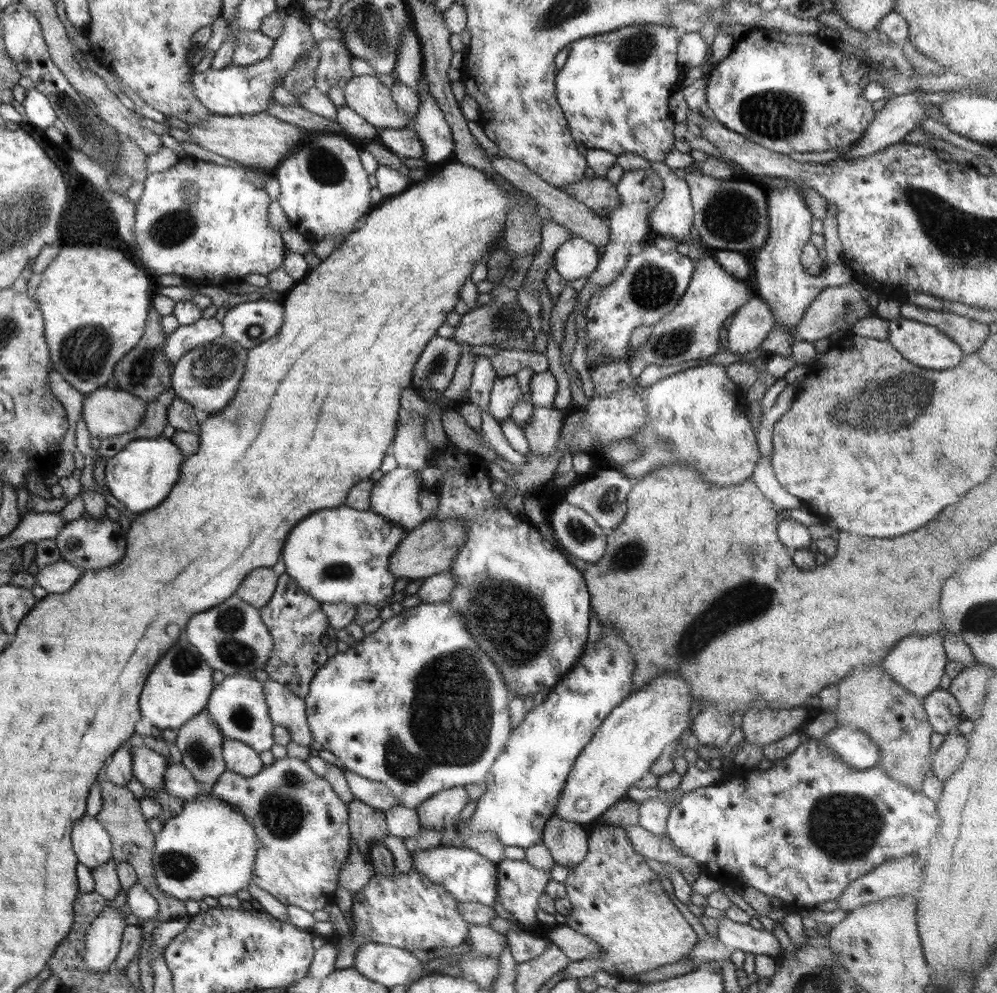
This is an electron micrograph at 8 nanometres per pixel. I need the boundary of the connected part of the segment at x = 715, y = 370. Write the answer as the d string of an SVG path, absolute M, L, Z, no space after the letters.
M704 364L696 368L688 368L677 374L672 374L660 379L656 384L641 389L642 400L649 412L649 421L631 436L630 440L639 446L642 455L634 462L617 468L620 473L626 475L632 482L636 482L641 476L654 472L662 466L672 466L676 462L688 462L694 466L710 484L716 486L734 486L746 479L750 479L761 452L757 446L755 430L751 427L747 416L745 395L727 375L722 364Z

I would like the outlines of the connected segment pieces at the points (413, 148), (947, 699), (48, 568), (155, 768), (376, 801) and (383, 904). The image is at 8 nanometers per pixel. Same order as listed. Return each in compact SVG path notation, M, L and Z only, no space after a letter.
M384 129L377 133L376 138L394 154L410 158L423 158L424 147L414 129Z
M938 688L923 698L926 718L934 732L948 734L955 731L961 721L961 706L956 697L948 690Z
M60 559L59 561L44 566L34 575L37 585L44 587L50 594L62 594L68 592L78 579L82 576L82 571L69 562Z
M139 740L132 742L133 776L148 790L162 790L169 770L168 758Z
M343 768L343 770L354 799L360 800L378 812L401 805L398 804L396 796L385 784L368 780L347 768Z
M414 867L408 874L375 874L368 884L352 894L352 940L342 937L334 969L350 968L358 949L368 942L396 946L408 951L434 951L466 943L468 923L459 913L455 896L442 885L426 880Z

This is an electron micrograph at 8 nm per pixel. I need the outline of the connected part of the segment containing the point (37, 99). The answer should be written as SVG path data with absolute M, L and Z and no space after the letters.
M31 88L25 92L22 104L28 118L28 127L35 128L38 131L54 127L54 121L57 117L56 109L53 101L45 93Z

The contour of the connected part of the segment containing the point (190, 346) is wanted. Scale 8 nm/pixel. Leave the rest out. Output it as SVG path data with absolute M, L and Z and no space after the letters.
M216 317L203 318L198 323L179 325L174 333L168 334L164 354L171 365L176 364L197 347L223 337L222 322Z

